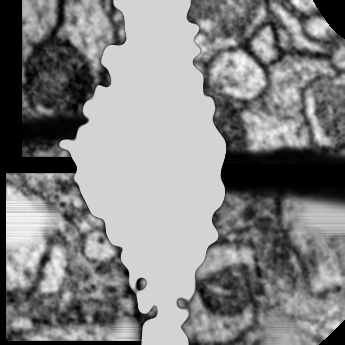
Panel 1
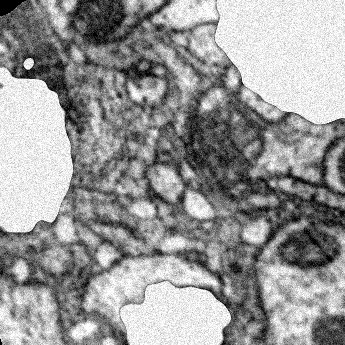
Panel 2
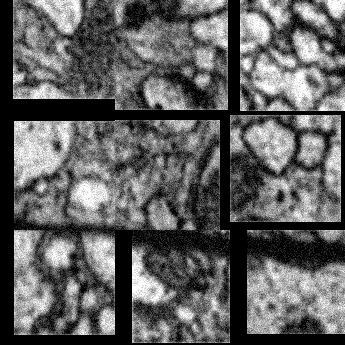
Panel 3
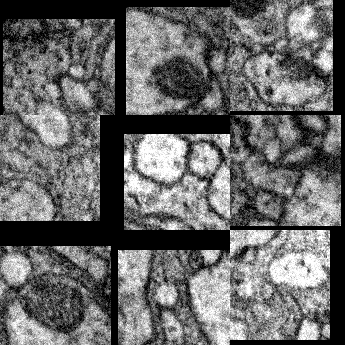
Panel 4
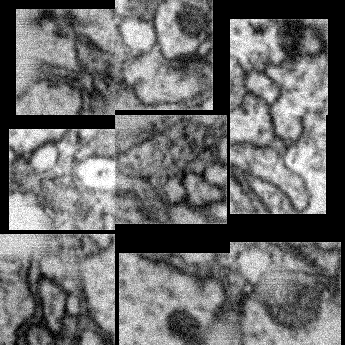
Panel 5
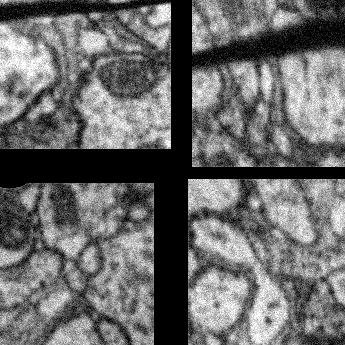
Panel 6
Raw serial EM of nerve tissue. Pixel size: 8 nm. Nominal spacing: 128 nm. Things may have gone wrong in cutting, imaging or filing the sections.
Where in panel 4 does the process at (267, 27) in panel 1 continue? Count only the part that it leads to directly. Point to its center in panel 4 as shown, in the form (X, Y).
(204, 159)

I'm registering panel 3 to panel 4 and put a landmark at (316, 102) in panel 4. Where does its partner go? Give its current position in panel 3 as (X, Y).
(201, 134)

